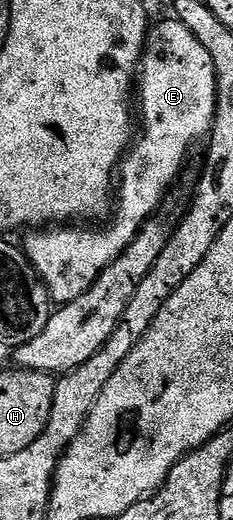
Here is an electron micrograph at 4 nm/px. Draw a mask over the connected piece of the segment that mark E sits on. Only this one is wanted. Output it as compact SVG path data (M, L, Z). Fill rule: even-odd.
M169 20L169 22L160 22L151 27L148 31L148 45L146 47L146 57L142 62L142 69L138 74L138 114L144 117L144 131L139 131L138 137L135 139L134 145L129 149L126 157L123 159L122 165L118 170L118 198L120 194L120 203L115 203L114 214L116 210L116 219L109 226L104 226L101 230L83 230L83 225L80 224L60 224L55 228L44 228L39 232L32 232L25 242L22 242L22 249L28 255L28 260L32 267L36 269L36 275L40 277L40 281L48 288L48 295L52 297L53 303L63 304L65 302L73 302L78 300L78 296L82 296L82 292L86 292L94 284L97 276L111 264L114 259L121 253L129 244L136 238L136 233L140 227L144 225L152 214L156 213L160 205L164 203L164 199L168 197L172 186L176 182L176 177L184 170L184 161L188 158L188 153L191 152L192 146L196 146L200 141L207 139L212 133L212 127L216 121L216 73L214 72L214 60L210 60L210 52L206 52L206 48L202 48L200 41L194 36L194 32L190 32L190 28L186 28L182 23Z

